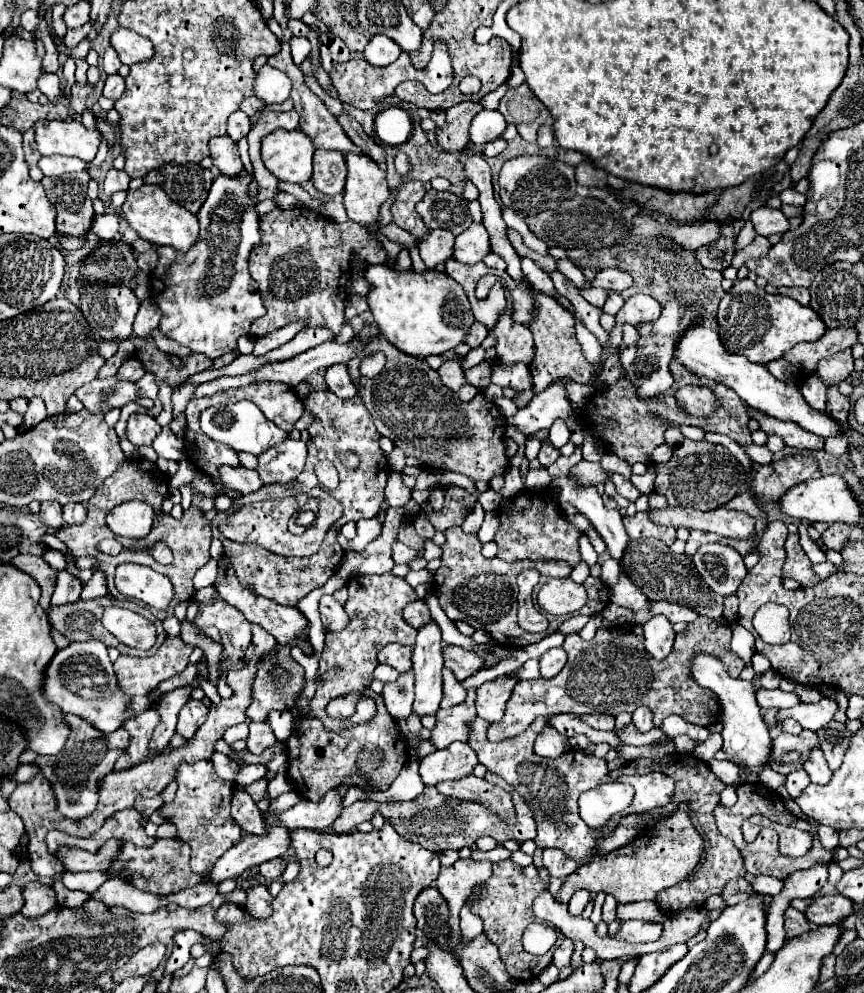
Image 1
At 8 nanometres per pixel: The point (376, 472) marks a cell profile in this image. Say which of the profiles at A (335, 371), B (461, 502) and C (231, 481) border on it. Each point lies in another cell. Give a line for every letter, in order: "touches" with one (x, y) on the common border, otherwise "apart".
A: touches (339, 396)
B: apart
C: touches (252, 492)

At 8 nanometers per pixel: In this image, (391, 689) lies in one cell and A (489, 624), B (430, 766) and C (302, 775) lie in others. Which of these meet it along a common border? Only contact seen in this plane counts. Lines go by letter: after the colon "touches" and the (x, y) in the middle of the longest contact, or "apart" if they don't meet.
A: apart
B: apart
C: touches (387, 709)

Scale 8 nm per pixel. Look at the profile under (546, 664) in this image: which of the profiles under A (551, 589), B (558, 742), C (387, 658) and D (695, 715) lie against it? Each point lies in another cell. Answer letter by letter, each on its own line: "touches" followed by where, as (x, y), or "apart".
A: apart
B: apart
C: apart
D: touches (561, 669)

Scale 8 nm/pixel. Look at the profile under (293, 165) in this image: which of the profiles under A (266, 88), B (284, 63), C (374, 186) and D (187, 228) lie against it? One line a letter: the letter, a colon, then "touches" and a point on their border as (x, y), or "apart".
A: apart
B: touches (309, 136)
C: apart
D: apart

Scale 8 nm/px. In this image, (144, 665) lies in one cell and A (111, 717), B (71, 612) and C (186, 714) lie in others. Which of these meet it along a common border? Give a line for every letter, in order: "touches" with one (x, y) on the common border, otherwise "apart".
A: touches (119, 683)
B: touches (145, 656)
C: apart

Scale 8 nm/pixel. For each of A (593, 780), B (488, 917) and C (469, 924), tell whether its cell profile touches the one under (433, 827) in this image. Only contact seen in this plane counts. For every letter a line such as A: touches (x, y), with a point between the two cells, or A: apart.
A: touches (521, 796)
B: apart
C: apart

